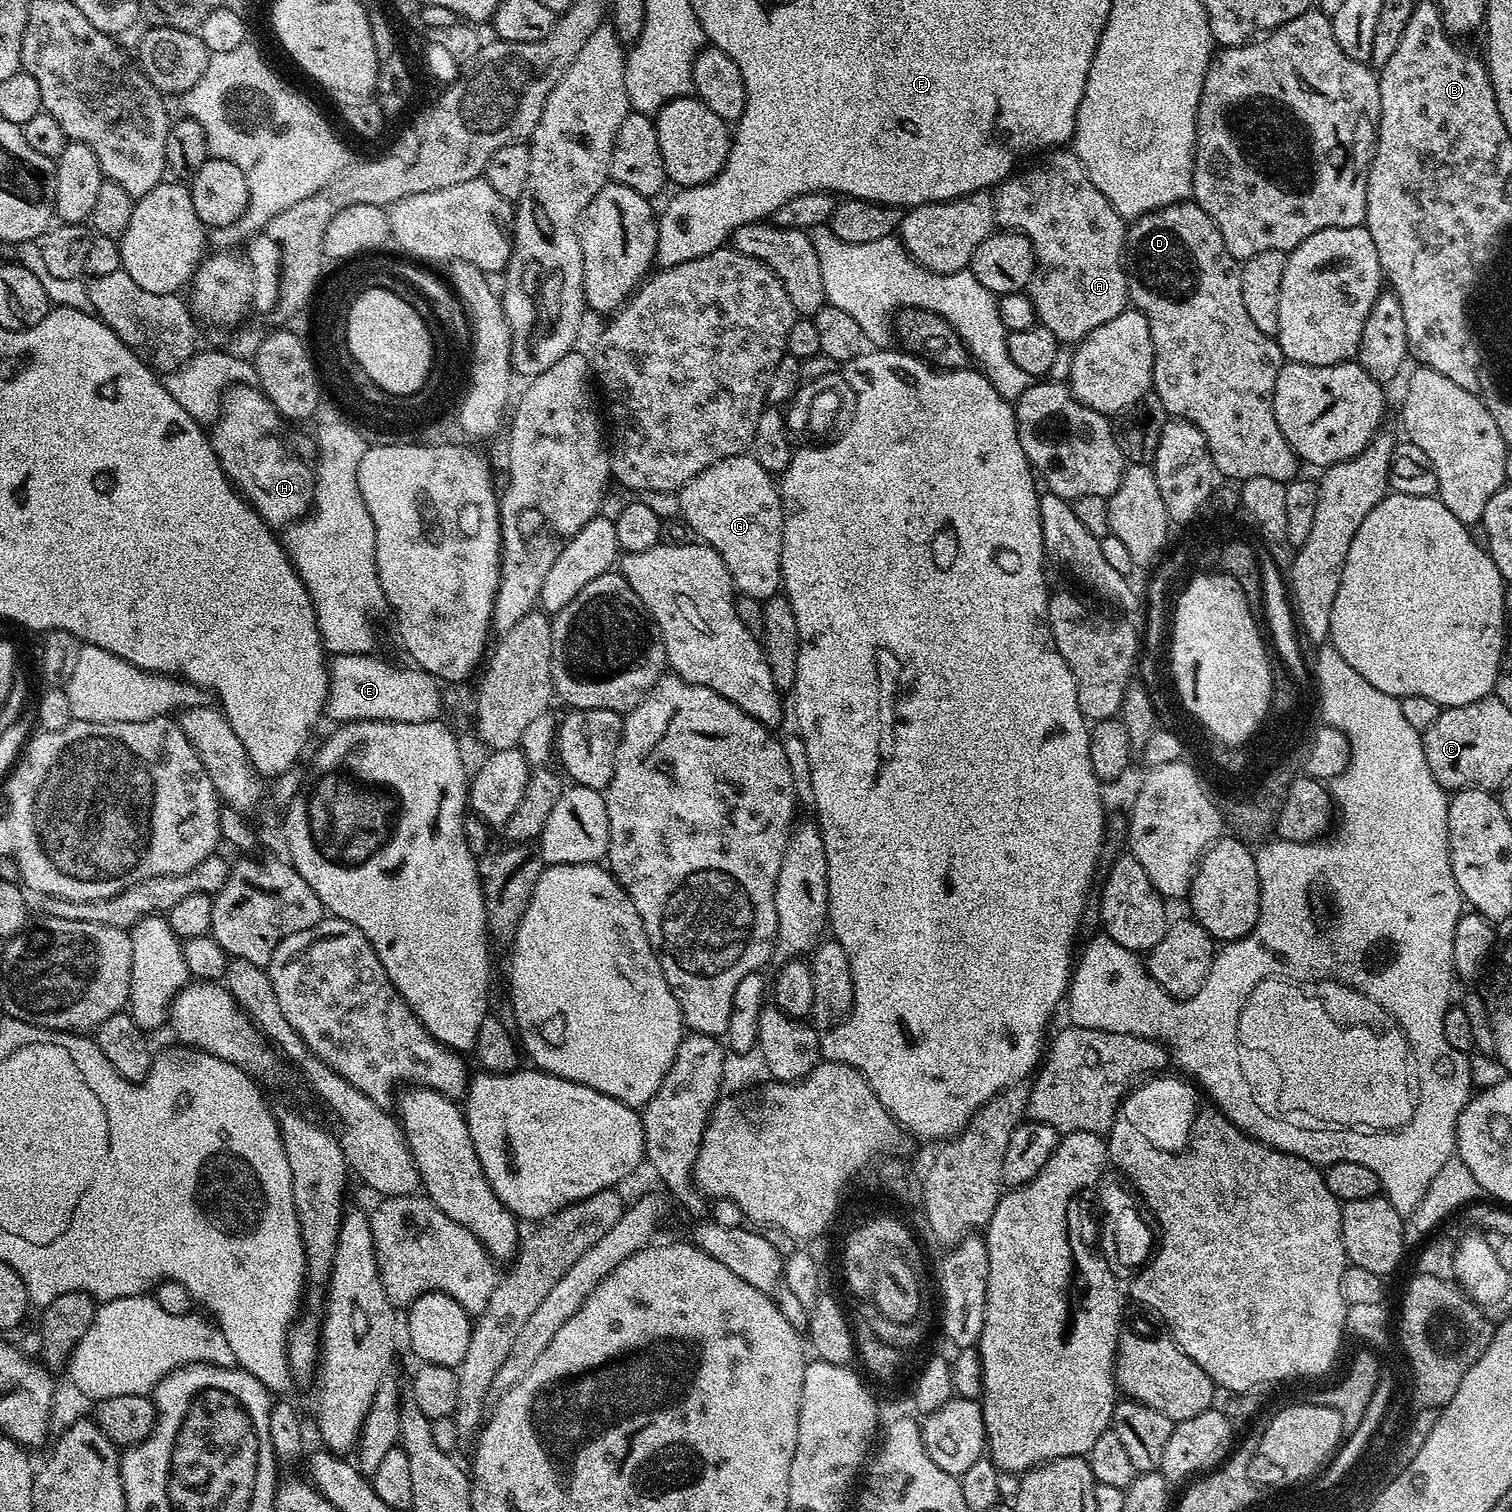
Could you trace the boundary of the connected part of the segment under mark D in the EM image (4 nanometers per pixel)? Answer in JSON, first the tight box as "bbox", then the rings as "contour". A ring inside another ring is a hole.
{"bbox":[1126,202,1298,482],"contour":[[[1185,202],[1183,204],[1171,204],[1165,208],[1160,208],[1156,212],[1147,212],[1145,216],[1135,217],[1127,225],[1126,228],[1126,271],[1128,274],[1128,299],[1131,307],[1137,308],[1142,314],[1146,314],[1146,322],[1150,322],[1150,338],[1154,338],[1154,374],[1152,375],[1152,391],[1158,394],[1158,398],[1162,398],[1162,406],[1167,410],[1169,417],[1177,420],[1189,420],[1194,426],[1198,426],[1198,430],[1202,430],[1202,434],[1206,438],[1206,446],[1212,455],[1212,461],[1216,467],[1217,473],[1221,477],[1229,476],[1235,482],[1243,482],[1250,478],[1274,478],[1275,480],[1289,481],[1297,479],[1296,464],[1298,465],[1298,457],[1296,452],[1290,446],[1290,442],[1286,442],[1286,438],[1282,434],[1282,430],[1278,430],[1278,418],[1274,418],[1274,382],[1278,382],[1278,374],[1280,368],[1286,363],[1280,345],[1275,339],[1266,334],[1262,334],[1262,330],[1258,330],[1258,326],[1254,326],[1254,321],[1250,318],[1246,306],[1242,302],[1242,278],[1240,277],[1240,264],[1226,250],[1226,246],[1222,242],[1222,234],[1218,230],[1218,226],[1202,211],[1200,205],[1195,202]]]}

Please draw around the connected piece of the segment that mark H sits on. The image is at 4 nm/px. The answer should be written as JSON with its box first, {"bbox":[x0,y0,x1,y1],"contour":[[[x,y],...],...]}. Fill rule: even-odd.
{"bbox":[210,384,316,530],"contour":[[[234,384],[225,392],[220,417],[210,428],[212,449],[225,476],[273,530],[283,530],[289,524],[295,524],[297,520],[307,517],[316,494],[316,477],[313,469],[289,451],[285,437],[282,434],[280,437],[280,423],[282,423],[280,413],[259,387],[251,384]]]}

